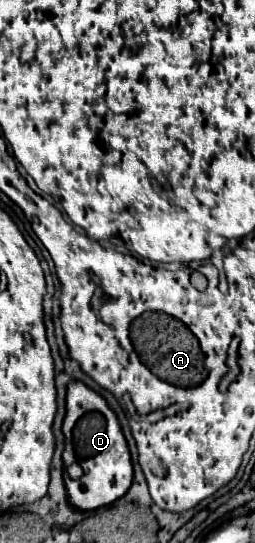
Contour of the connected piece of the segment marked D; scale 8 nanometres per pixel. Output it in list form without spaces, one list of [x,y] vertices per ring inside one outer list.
[[[73,381],[67,387],[67,413],[61,429],[65,435],[63,467],[67,467],[69,449],[71,449],[69,445],[73,445],[75,461],[83,469],[83,475],[77,481],[71,479],[63,481],[67,487],[67,501],[71,503],[71,507],[75,507],[77,511],[93,511],[123,497],[133,477],[131,455],[127,449],[127,441],[121,433],[121,427],[117,423],[117,417],[113,415],[105,399],[97,395],[93,389],[89,389],[87,385]]]

